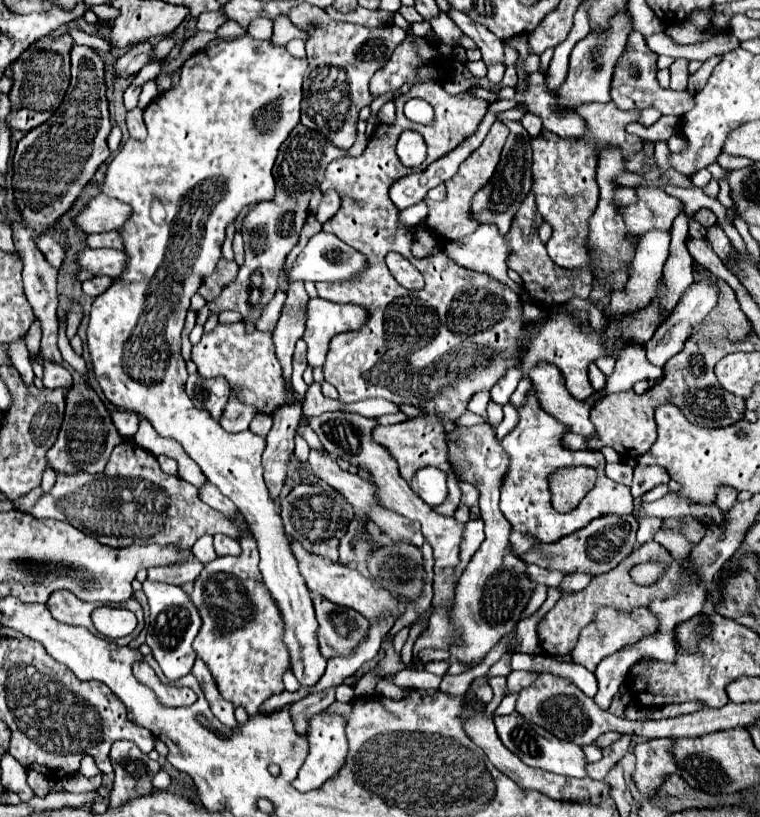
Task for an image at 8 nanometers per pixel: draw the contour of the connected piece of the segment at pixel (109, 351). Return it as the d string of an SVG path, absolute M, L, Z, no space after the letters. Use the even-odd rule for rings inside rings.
M243 35L233 41L223 39L187 57L179 69L179 83L173 89L159 93L147 105L143 111L143 117L147 117L147 139L143 143L129 139L119 149L107 167L101 189L105 195L133 207L131 219L127 219L125 227L119 231L125 241L129 263L121 279L93 301L87 325L87 349L91 355L91 375L97 379L107 401L117 409L139 413L161 437L179 441L185 453L199 465L207 481L229 497L243 513L259 545L263 585L269 589L281 613L285 629L283 643L289 651L289 667L301 687L313 687L325 673L325 657L319 651L311 593L295 567L289 539L283 531L281 517L277 515L277 501L267 495L267 485L263 481L261 455L265 451L265 437L249 429L231 435L219 427L207 411L193 407L185 393L187 369L181 357L181 329L189 309L189 299L197 293L203 277L215 271L221 257L225 227L235 221L243 207L259 201L271 201L275 195L275 179L271 169L283 139L287 139L291 129L299 123L301 81L305 69L307 59L291 57L283 45L273 45L269 39L257 41L251 35ZM155 203L165 213L159 221L151 215Z

